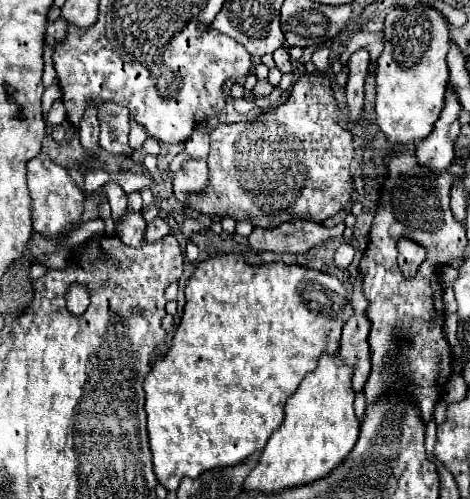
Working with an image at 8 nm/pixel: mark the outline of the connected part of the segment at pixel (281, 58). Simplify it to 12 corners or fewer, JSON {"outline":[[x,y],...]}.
{"outline":[[282,45],[272,53],[282,73],[292,71],[288,47]]}

